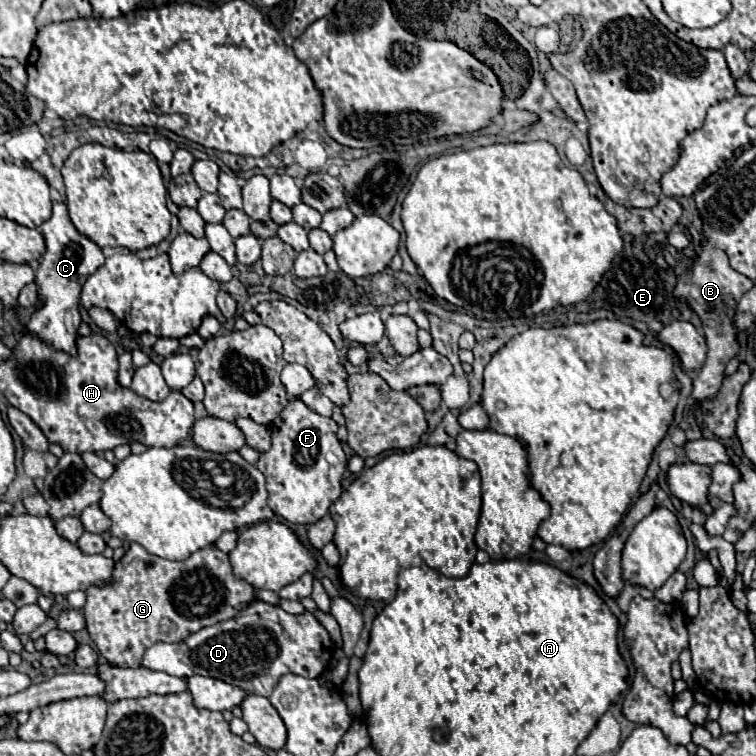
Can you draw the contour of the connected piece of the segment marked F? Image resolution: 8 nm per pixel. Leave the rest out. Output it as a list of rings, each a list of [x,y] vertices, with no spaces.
[[[292,399],[278,419],[272,421],[272,447],[260,455],[256,467],[266,477],[270,509],[288,523],[312,525],[322,519],[340,497],[346,455],[336,439],[336,429],[338,425],[334,419],[310,411],[298,399]]]

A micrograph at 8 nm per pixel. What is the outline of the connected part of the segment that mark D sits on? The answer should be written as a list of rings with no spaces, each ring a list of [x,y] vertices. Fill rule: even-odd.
[[[254,601],[236,617],[204,627],[180,643],[154,643],[146,649],[142,667],[164,671],[174,677],[206,675],[236,685],[248,693],[268,697],[286,673],[308,679],[320,677],[330,665],[332,655],[334,643],[314,613],[304,611],[300,615],[290,615],[278,605]]]

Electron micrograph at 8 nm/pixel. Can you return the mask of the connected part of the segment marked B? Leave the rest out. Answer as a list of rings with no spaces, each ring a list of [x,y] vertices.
[[[710,243],[702,245],[702,253],[698,255],[694,267],[686,275],[678,277],[674,293],[682,301],[686,301],[696,311],[696,315],[702,319],[704,331],[706,331],[706,341],[708,341],[708,359],[694,379],[694,399],[698,399],[698,401],[710,399],[710,397],[714,397],[714,393],[718,393],[718,389],[724,381],[724,365],[738,351],[736,329],[732,325],[732,317],[734,317],[734,309],[736,309],[740,297],[752,285],[754,283],[748,277],[744,277],[742,273],[738,273],[730,267],[726,253],[712,247]]]

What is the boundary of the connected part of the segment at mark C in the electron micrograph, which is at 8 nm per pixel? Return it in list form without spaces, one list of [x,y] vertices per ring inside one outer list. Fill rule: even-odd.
[[[62,201],[54,203],[52,217],[40,225],[40,231],[46,239],[46,253],[40,259],[36,271],[36,285],[40,291],[42,307],[32,313],[28,323],[28,331],[42,337],[46,343],[62,349],[66,353],[76,353],[76,337],[80,327],[80,291],[88,275],[92,275],[102,263],[104,255],[102,249],[90,241],[88,237],[80,235],[68,217],[68,209]]]

